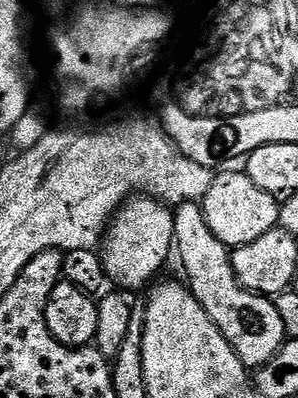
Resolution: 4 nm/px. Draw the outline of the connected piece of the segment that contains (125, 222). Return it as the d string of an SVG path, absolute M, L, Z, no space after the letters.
M136 197L118 210L103 238L102 265L107 278L121 290L142 288L171 257L174 243L174 213L154 198Z

